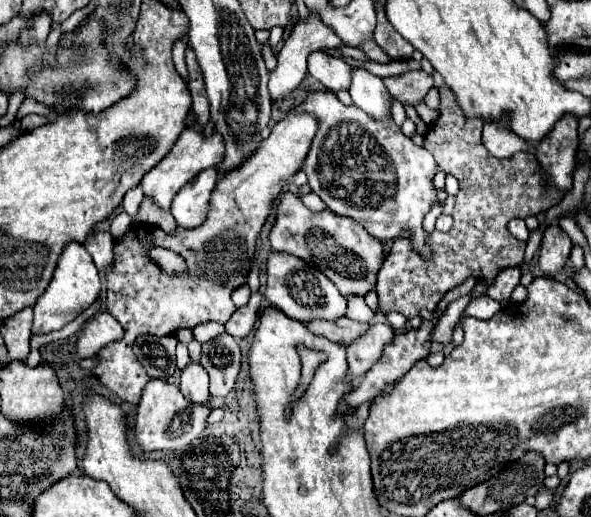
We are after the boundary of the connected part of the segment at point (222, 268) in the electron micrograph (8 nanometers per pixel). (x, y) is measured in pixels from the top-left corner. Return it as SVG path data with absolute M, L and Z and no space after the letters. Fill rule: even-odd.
M289 112L281 118L267 140L259 144L259 150L251 154L243 166L231 170L221 178L211 196L211 210L207 220L193 230L177 228L173 236L165 234L161 228L137 226L115 244L113 268L107 270L107 310L121 322L125 336L117 342L105 346L97 358L99 366L95 376L111 386L111 392L121 400L137 404L149 376L141 362L133 354L133 344L139 334L171 336L181 326L197 326L205 320L215 320L225 324L237 310L231 302L231 290L247 282L247 274L253 262L255 242L269 216L271 204L281 194L293 176L301 170L313 134L317 134L317 118L309 112ZM149 246L163 246L179 252L189 266L189 274L181 278L161 272L149 260Z

